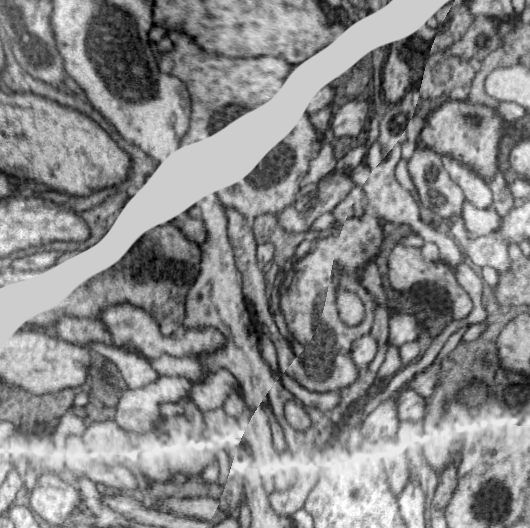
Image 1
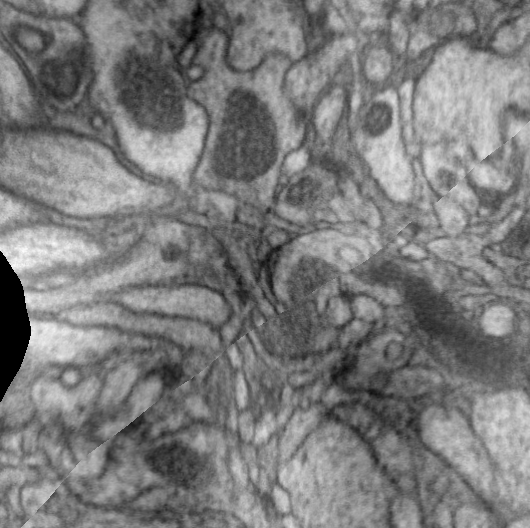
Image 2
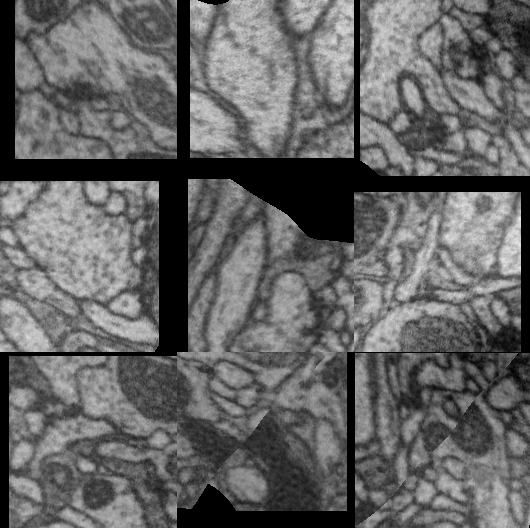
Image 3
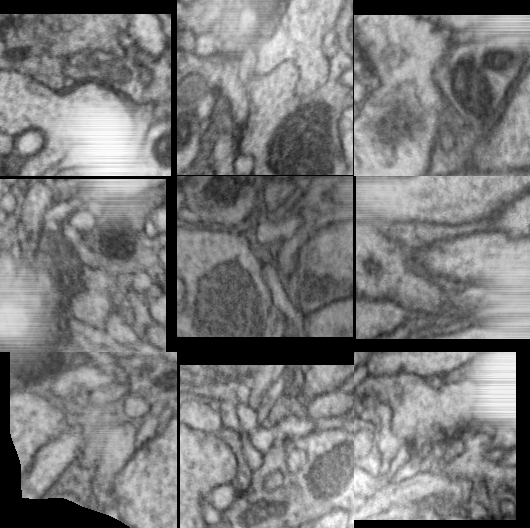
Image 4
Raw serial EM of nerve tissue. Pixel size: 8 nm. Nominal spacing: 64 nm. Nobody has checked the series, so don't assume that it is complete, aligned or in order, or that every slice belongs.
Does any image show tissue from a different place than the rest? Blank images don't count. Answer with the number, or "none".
none

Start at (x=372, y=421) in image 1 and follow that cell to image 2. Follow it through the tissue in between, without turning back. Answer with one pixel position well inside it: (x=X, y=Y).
(x=385, y=351)

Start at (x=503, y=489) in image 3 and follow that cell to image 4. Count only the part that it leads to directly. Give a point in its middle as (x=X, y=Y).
(x=336, y=476)

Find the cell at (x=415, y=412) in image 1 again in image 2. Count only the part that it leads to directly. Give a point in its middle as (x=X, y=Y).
(x=411, y=382)

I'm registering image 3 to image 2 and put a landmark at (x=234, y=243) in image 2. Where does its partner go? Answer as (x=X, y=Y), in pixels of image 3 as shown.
(x=437, y=259)

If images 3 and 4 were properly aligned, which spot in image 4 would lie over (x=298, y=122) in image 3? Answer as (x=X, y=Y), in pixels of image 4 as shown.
(x=409, y=223)

